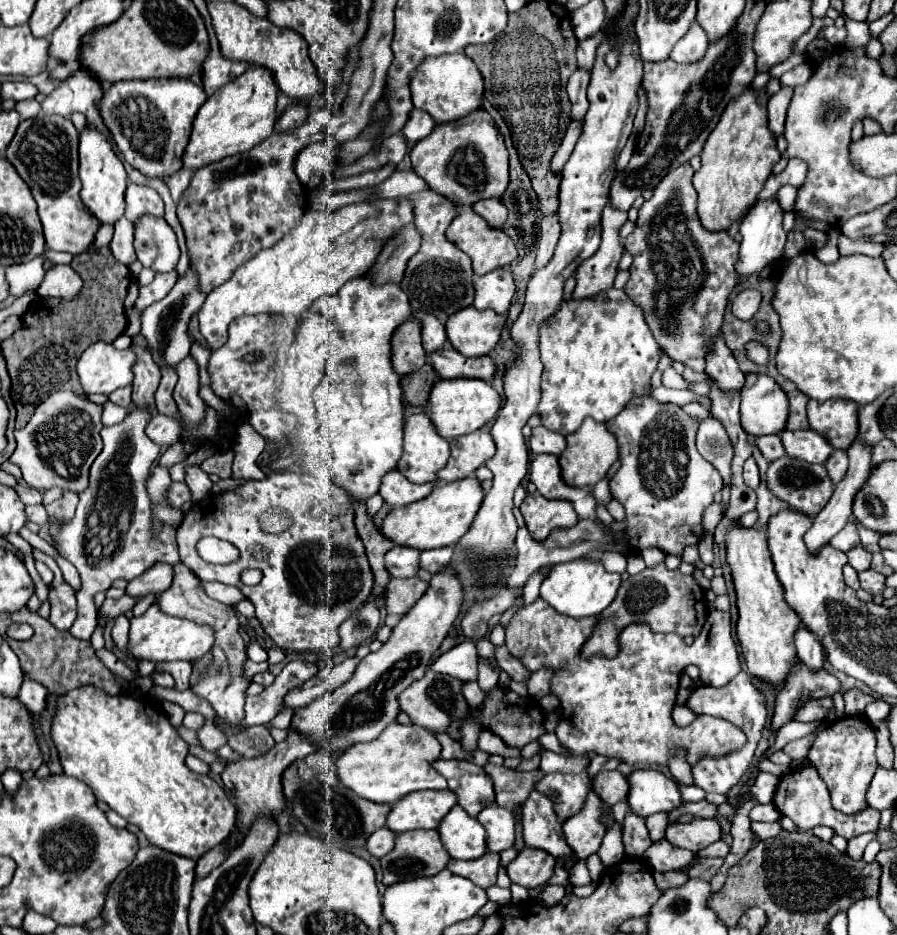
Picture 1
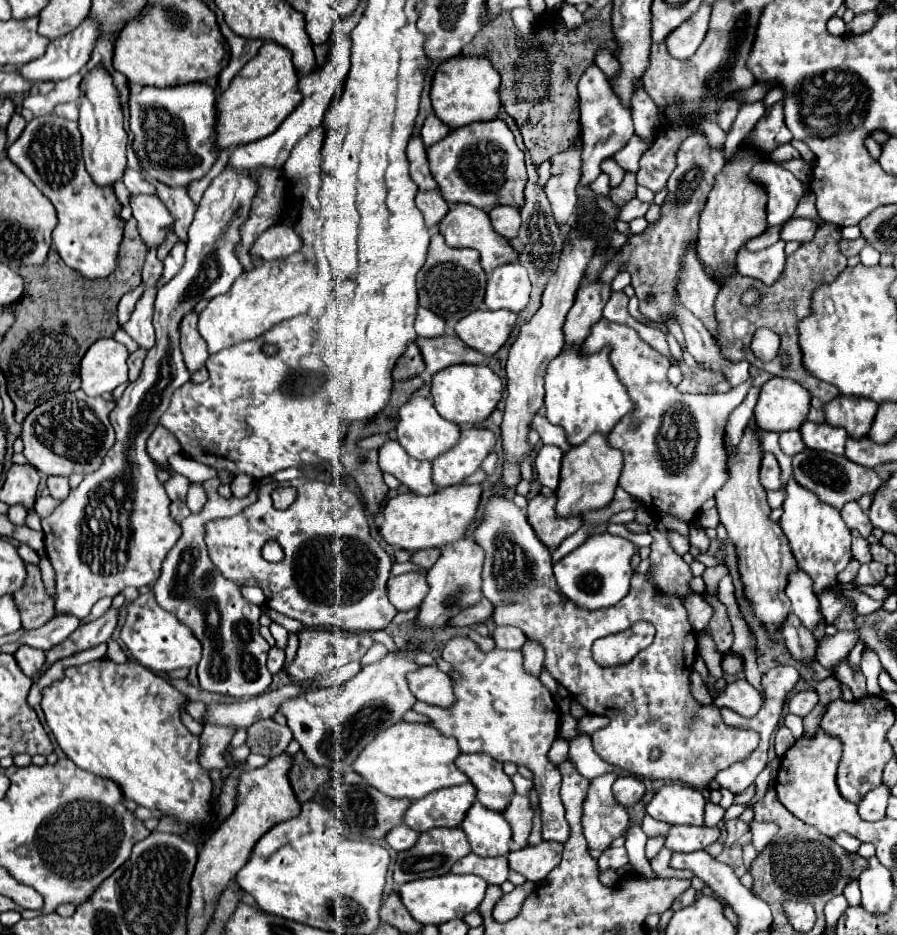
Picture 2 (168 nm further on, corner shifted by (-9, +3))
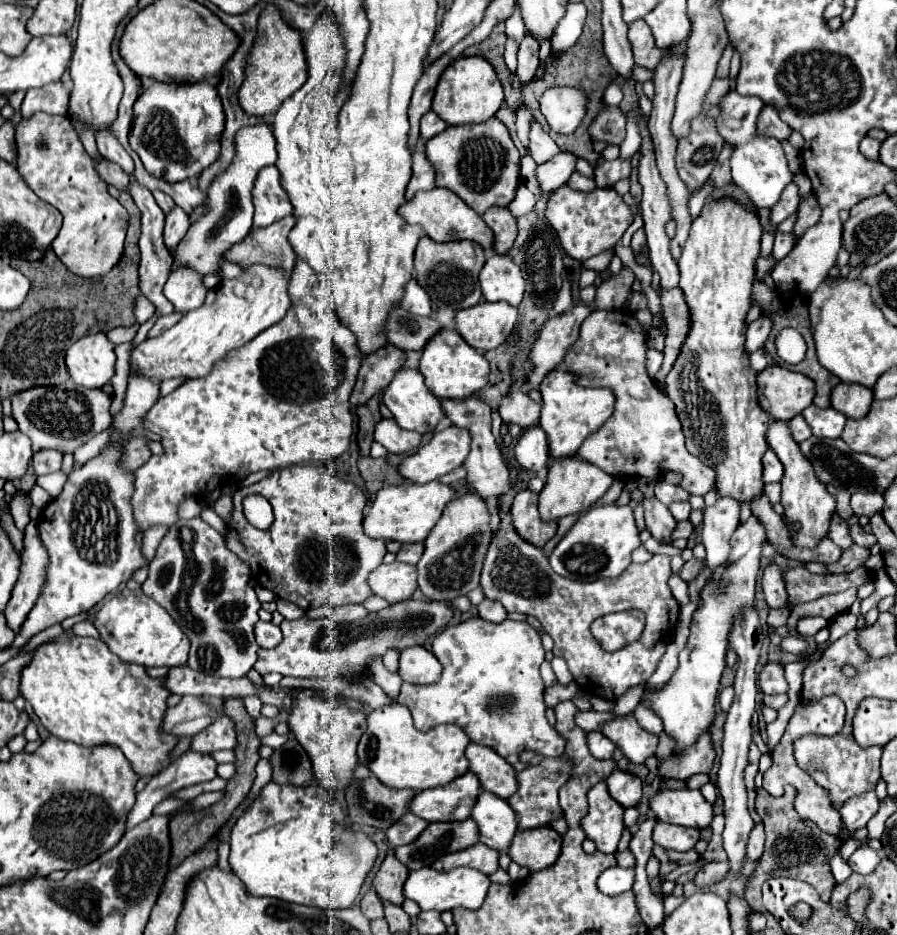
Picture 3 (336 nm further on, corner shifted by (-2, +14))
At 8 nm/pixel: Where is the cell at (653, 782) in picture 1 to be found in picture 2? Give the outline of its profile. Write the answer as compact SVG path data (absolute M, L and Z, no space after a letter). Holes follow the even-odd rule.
M668 783L656 789L646 813L672 825L704 825L704 797L698 789L680 783Z

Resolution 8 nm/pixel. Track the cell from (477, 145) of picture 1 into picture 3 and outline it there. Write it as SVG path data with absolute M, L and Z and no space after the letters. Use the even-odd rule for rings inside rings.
M501 120L449 126L433 140L427 140L425 148L435 168L435 186L455 192L477 214L483 214L489 206L509 206L513 202L521 176L521 156Z

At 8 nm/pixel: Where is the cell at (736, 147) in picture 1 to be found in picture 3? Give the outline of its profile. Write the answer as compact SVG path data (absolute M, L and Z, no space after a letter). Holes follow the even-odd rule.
M733 198L707 204L699 218L693 220L689 238L679 258L679 288L683 290L685 304L691 312L689 334L671 372L665 378L667 396L675 404L677 418L681 418L681 430L685 434L685 446L689 454L715 468L717 490L721 496L733 496L739 502L749 502L763 490L765 484L761 480L761 458L769 448L765 442L765 432L771 420L769 414L759 406L757 372L749 366L749 356L745 354L745 316L751 306L755 260L759 256L761 234L763 230L759 216L751 208L737 204Z

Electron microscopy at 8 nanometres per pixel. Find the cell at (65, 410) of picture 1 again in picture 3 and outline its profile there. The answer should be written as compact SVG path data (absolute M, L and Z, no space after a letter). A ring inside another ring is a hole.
M67 380L57 386L37 386L31 390L23 390L11 396L13 402L13 418L19 424L19 430L29 436L33 442L33 450L53 448L63 454L75 452L89 438L103 432L111 424L111 396L101 390L89 390L77 386L73 380Z

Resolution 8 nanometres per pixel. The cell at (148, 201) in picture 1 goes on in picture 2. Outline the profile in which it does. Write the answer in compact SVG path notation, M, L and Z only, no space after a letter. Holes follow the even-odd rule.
M126 169L124 185L128 187L130 193L152 193L152 195L156 195L156 187L152 183L148 183L142 173L132 171L132 169Z

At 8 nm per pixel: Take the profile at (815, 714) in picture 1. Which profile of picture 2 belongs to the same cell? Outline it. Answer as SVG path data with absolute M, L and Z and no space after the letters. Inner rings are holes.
M816 691L796 693L796 695L788 701L790 713L794 713L794 715L798 715L798 717L804 717L804 715L810 713L816 705L818 705L818 695L816 695Z

